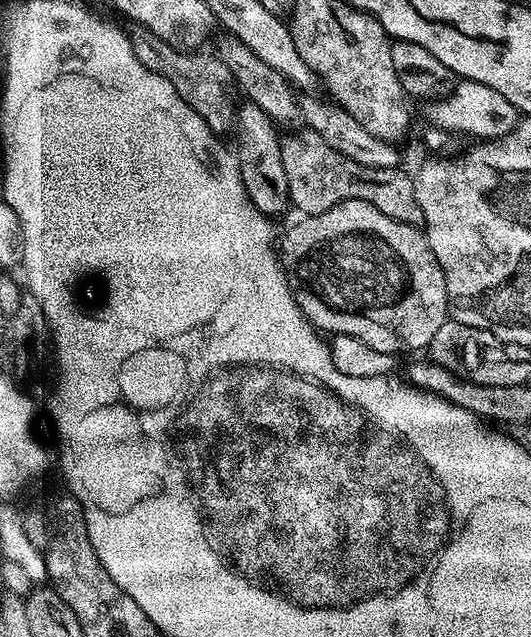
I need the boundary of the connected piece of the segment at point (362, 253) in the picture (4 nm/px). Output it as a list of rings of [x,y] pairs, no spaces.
[[[347,199],[340,202],[336,207],[330,208],[321,214],[313,214],[303,219],[304,223],[300,226],[300,238],[304,241],[304,291],[299,291],[298,301],[301,310],[304,311],[305,318],[316,327],[317,331],[325,332],[329,330],[329,335],[345,334],[346,336],[354,336],[358,340],[362,340],[366,344],[370,344],[370,348],[378,348],[378,352],[386,352],[387,354],[395,354],[403,356],[407,350],[420,350],[431,347],[434,340],[434,334],[442,328],[442,324],[450,314],[450,299],[448,296],[448,284],[444,279],[444,270],[434,252],[428,247],[427,237],[423,233],[418,232],[419,229],[415,225],[408,225],[400,222],[398,219],[392,219],[388,215],[384,215],[378,208],[361,199]]]

